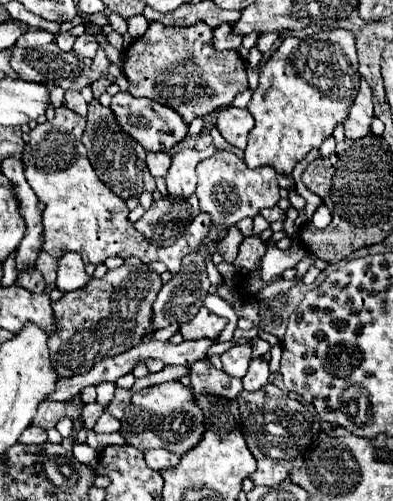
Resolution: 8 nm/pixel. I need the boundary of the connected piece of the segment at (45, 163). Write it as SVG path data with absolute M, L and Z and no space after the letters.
M64 105L54 109L56 115L52 121L36 125L30 131L30 141L22 151L22 163L26 181L34 189L36 197L44 203L42 221L44 221L44 247L38 255L36 269L42 273L44 281L50 285L56 279L56 263L68 253L76 251L82 255L82 261L100 265L108 257L130 257L136 255L142 263L162 261L172 275L180 271L182 257L192 253L210 231L210 217L200 213L180 237L180 243L170 247L152 247L128 221L128 207L118 195L114 195L94 173L94 167L88 161L86 149L82 147L82 133L86 127L86 117L78 117L74 111Z

